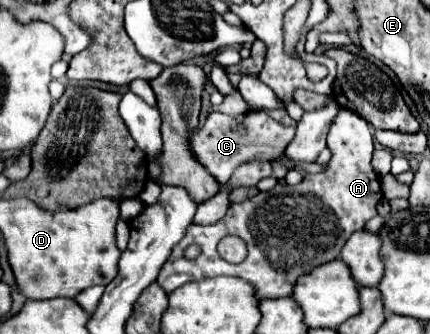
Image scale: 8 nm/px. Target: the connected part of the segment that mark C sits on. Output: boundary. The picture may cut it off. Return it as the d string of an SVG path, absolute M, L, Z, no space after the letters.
M211 113L205 125L191 133L189 145L193 157L221 183L225 185L233 171L253 159L271 161L277 157L295 137L293 127L285 127L271 119L267 113L245 113L243 117L229 117L223 113Z

